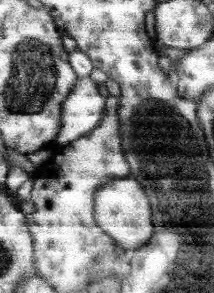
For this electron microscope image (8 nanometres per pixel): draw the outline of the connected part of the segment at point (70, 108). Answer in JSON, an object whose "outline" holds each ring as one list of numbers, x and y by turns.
{"outline":[[89,78,79,79,74,91,63,103,63,122,60,135,55,143,60,147,71,144,79,137,85,136,88,132,94,131,105,116,105,97,99,94,98,84]]}

